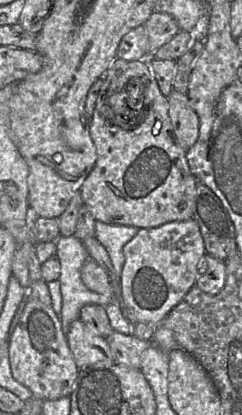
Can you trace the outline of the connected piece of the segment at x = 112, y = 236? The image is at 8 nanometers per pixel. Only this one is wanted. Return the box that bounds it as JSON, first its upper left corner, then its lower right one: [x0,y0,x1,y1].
[95,222,140,275]

